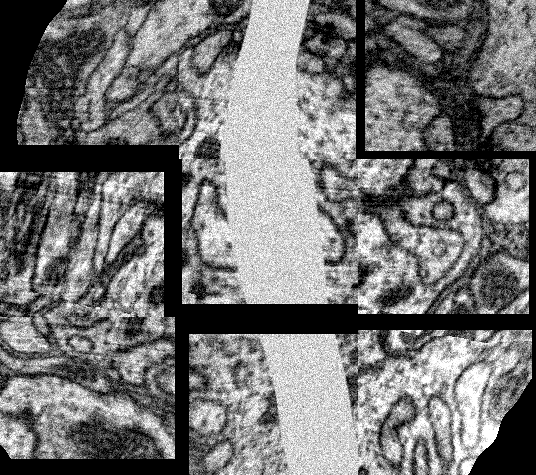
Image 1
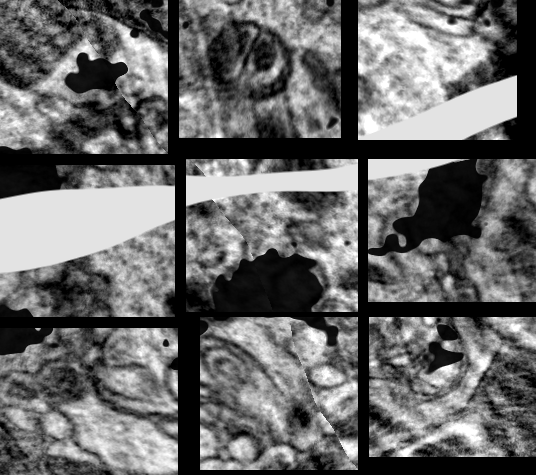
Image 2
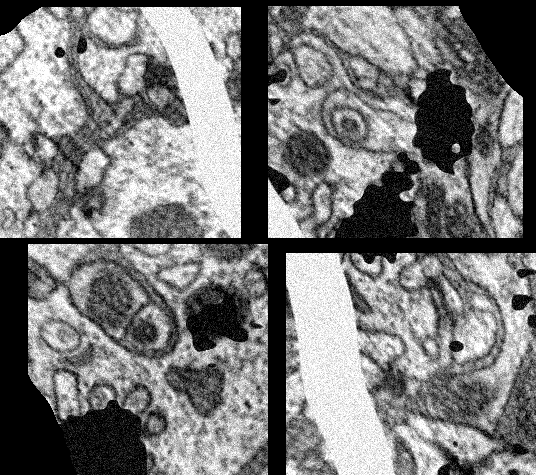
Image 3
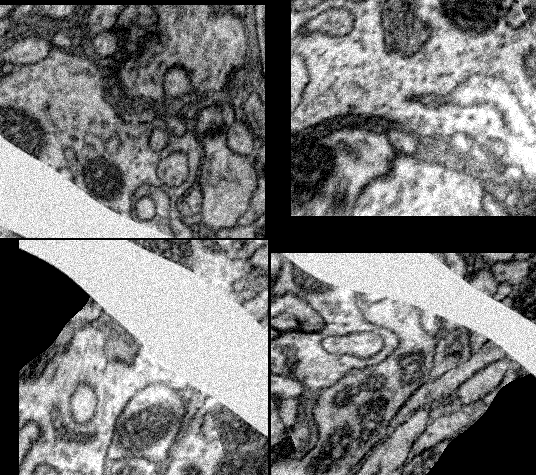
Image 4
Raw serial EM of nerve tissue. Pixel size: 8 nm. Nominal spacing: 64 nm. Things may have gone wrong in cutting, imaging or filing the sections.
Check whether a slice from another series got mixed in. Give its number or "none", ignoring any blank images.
none

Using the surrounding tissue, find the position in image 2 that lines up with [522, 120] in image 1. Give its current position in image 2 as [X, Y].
[58, 88]

